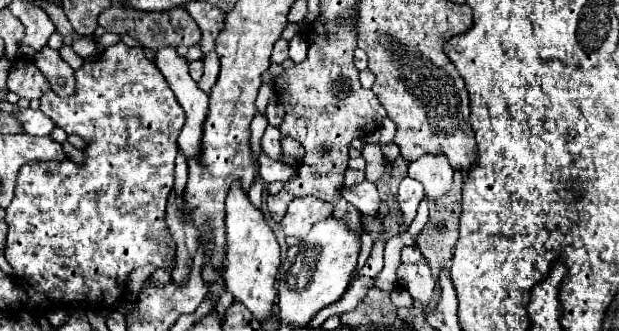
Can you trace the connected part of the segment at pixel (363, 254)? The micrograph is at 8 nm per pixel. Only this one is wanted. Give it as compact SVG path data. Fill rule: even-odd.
M366 231L366 233L362 235L362 251L360 251L360 257L358 257L358 267L356 267L356 271L366 263L368 255L370 255L370 249L372 249L372 237L370 237L370 231Z

